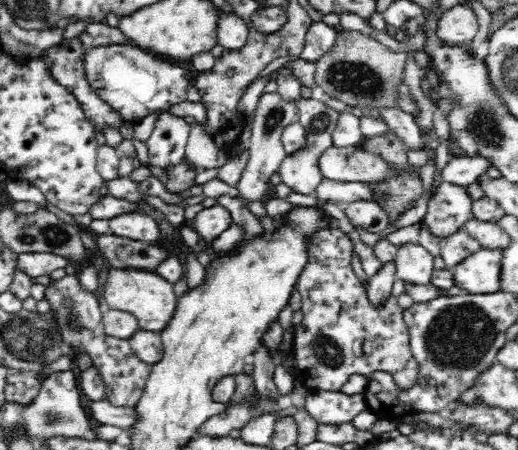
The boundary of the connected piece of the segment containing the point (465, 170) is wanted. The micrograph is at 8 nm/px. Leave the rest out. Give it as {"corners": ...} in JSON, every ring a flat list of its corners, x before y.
{"corners":[[453,157,443,167,441,177,444,182,458,184,462,187,468,187,476,181,478,175,486,173,492,167,492,160,486,157]]}

